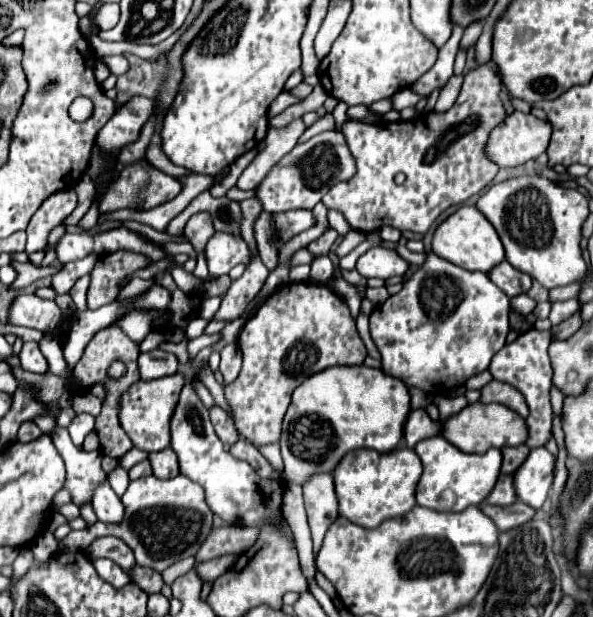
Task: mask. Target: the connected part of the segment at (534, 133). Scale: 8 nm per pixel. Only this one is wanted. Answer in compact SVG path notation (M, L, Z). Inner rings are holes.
M514 111L512 115L508 115L490 133L490 139L488 139L488 145L486 145L486 153L500 167L516 167L516 165L522 165L522 163L526 163L530 159L536 159L540 153L544 153L548 143L550 143L550 137L552 137L552 125L548 121L538 119L532 113Z

